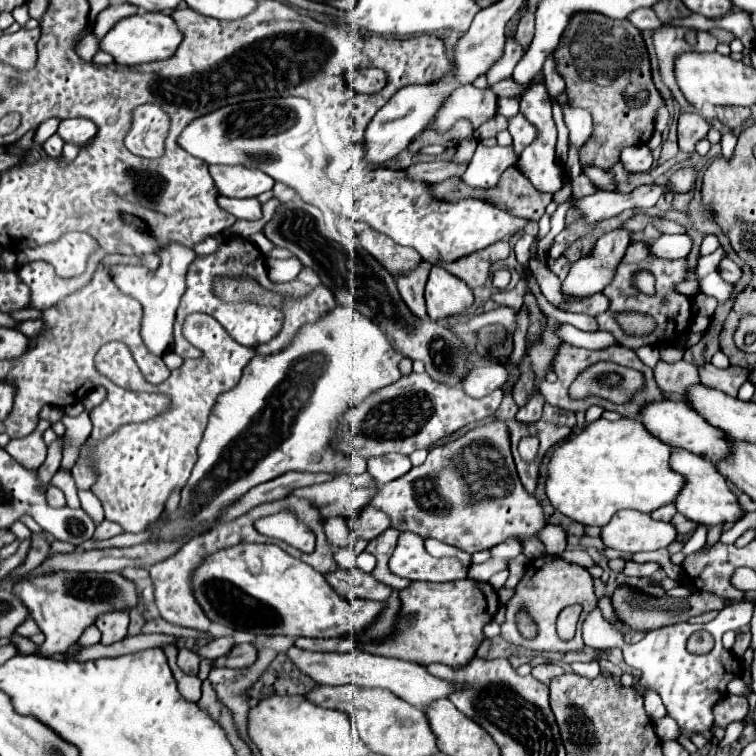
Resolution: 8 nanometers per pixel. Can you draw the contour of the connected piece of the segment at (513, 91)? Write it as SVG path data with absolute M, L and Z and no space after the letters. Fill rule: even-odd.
M508 78L508 80L502 80L502 82L492 84L490 90L492 90L498 98L504 98L504 96L520 96L520 94L526 90L526 86L518 86L518 84L514 84L514 82Z

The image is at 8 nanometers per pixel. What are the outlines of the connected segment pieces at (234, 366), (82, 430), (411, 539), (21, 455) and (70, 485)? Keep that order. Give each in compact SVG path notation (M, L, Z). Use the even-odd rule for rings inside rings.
M192 314L186 318L184 336L192 346L204 352L202 360L184 360L184 364L172 370L168 380L158 386L144 380L126 344L108 342L96 354L98 372L106 374L114 384L134 392L154 392L170 398L168 408L156 418L120 426L110 438L96 446L98 484L92 486L92 492L100 498L106 518L120 524L124 532L146 530L148 524L158 520L170 494L186 486L198 458L198 444L218 396L238 384L244 366L256 356L254 348L238 344L222 324L208 314Z
M82 412L78 416L62 416L62 424L66 426L66 448L64 448L64 458L62 466L72 468L76 458L78 458L78 448L86 442L88 434L92 432L92 422L88 418L88 412Z
M400 532L398 546L390 556L390 572L408 580L446 582L466 578L468 568L456 558L434 558L424 548L424 538L414 532Z
M40 420L38 428L28 436L28 438L22 438L22 440L10 440L6 450L14 456L14 460L18 460L20 464L28 466L28 468L38 468L44 458L46 458L46 444L42 440L42 432L50 428L50 422L48 420Z
M60 468L60 470L54 474L52 484L58 486L58 488L64 492L66 504L68 504L70 508L78 508L78 506L80 506L80 500L78 500L78 494L76 494L76 482L74 482L70 470Z

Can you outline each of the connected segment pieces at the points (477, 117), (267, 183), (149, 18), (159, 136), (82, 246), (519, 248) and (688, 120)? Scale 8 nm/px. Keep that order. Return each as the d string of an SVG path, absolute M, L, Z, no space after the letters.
M474 84L460 86L440 108L436 120L430 124L438 130L450 128L456 120L468 118L474 128L490 120L498 110L498 100L494 96L484 96L484 90L476 88Z
M210 166L210 174L218 192L232 198L252 198L274 186L268 174L240 166Z
M142 12L128 16L120 20L100 42L100 48L114 56L118 64L134 66L142 62L154 62L154 60L166 60L170 58L176 48L180 46L184 34L180 32L178 24L170 18L170 14L158 14L158 12Z
M142 104L132 112L132 126L124 146L142 158L158 158L164 152L168 116L156 104Z
M70 232L58 240L58 260L50 260L58 276L72 278L86 270L88 258L96 252L96 240L86 232Z
M523 234L514 246L514 253L518 263L524 267L529 266L530 247L534 244L535 237Z
M684 112L678 120L678 146L682 152L692 154L696 150L696 144L706 138L708 134L708 122L696 114L696 112Z

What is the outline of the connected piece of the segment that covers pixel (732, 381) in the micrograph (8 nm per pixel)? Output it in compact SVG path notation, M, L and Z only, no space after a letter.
M710 362L700 366L700 378L704 386L726 392L728 396L736 396L738 388L748 380L748 370L740 366L728 366L724 370L712 366Z

